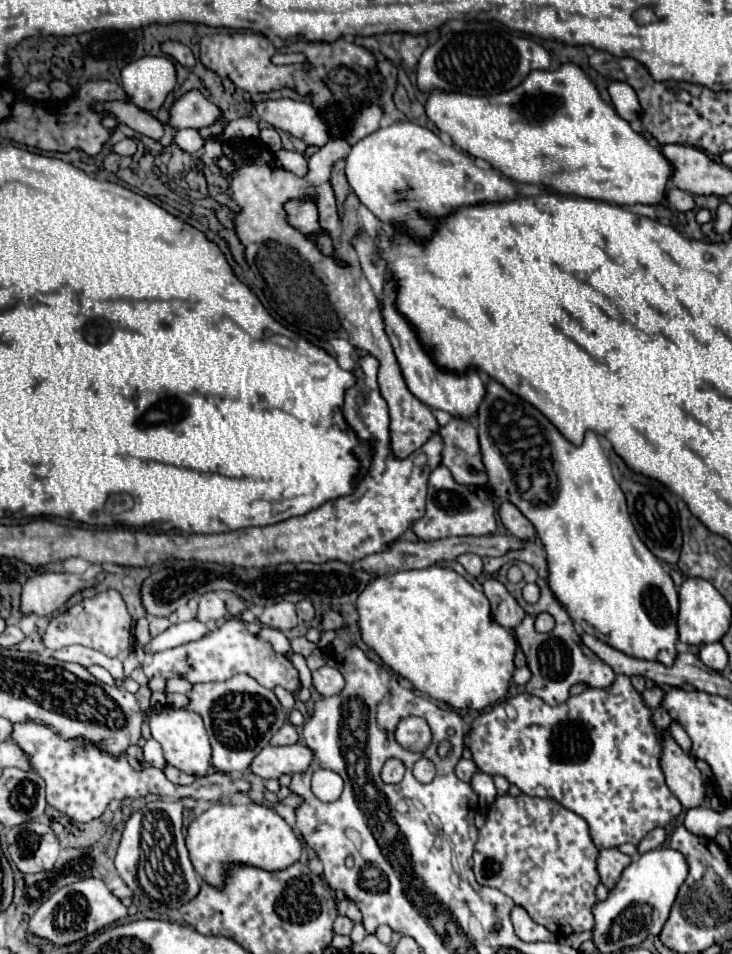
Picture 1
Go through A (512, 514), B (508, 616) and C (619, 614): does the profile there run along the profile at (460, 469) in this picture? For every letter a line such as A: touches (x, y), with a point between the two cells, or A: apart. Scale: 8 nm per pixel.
A: apart
B: apart
C: touches (482, 457)

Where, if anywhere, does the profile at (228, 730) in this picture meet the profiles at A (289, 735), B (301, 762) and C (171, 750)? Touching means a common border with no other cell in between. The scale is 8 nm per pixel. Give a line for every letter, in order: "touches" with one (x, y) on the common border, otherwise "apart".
A: touches (276, 732)
B: touches (256, 755)
C: touches (206, 733)

